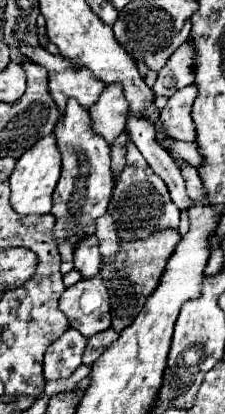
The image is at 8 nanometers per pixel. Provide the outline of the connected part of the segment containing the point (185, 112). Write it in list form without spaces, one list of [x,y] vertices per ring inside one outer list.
[[[187,85],[179,89],[173,97],[169,97],[169,103],[161,111],[161,121],[165,125],[167,135],[179,141],[195,141],[195,125],[191,119],[191,105],[197,97],[197,89],[193,85]]]

